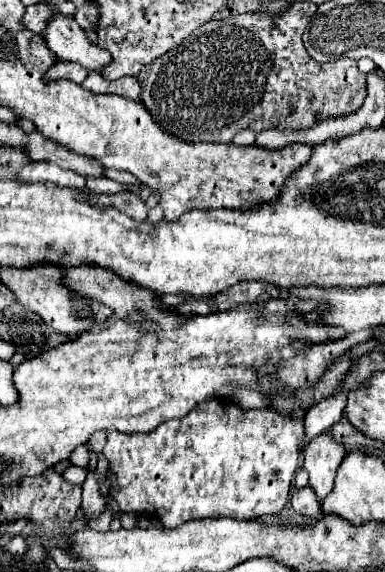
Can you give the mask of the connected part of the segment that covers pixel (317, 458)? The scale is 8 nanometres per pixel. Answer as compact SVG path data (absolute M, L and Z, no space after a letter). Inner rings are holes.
M321 434L315 442L305 446L305 470L309 472L309 486L315 490L319 502L333 490L335 474L345 458L345 448L329 434Z

